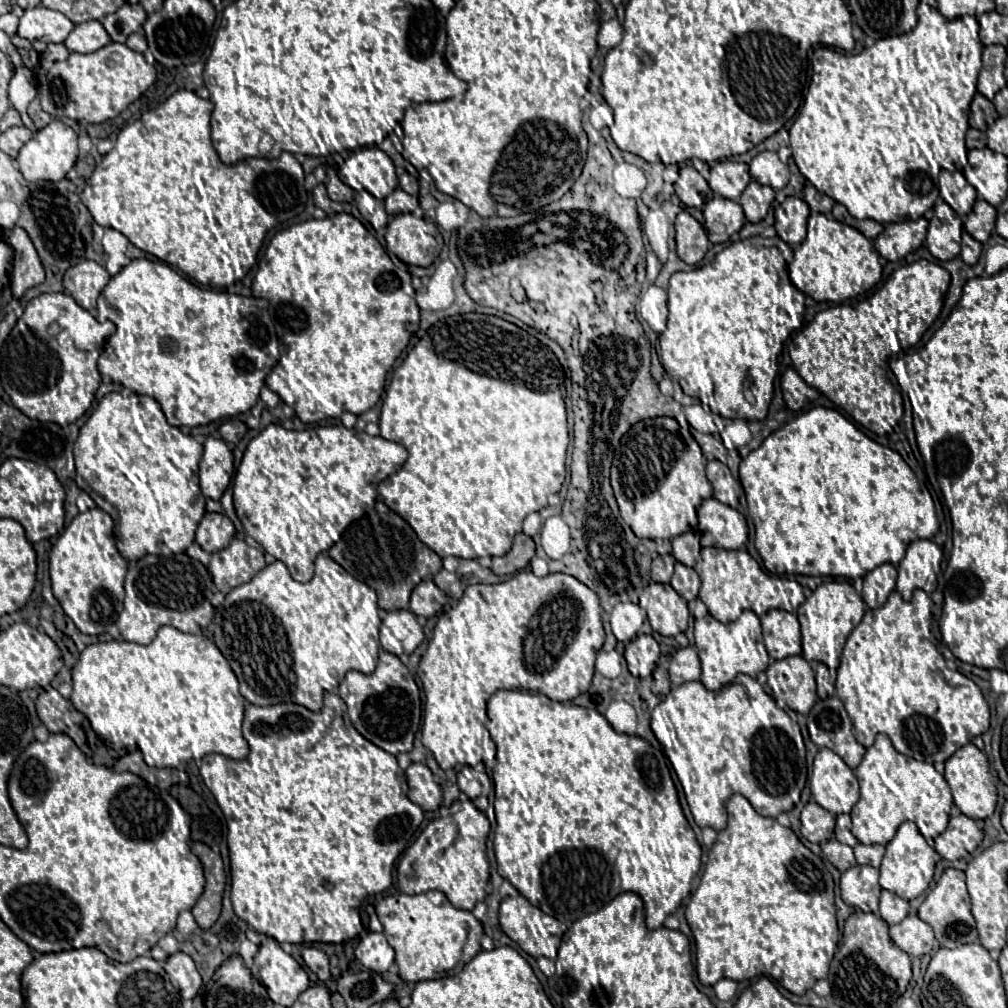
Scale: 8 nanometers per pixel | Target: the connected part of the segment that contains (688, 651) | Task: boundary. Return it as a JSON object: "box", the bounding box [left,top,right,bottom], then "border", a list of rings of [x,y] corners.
{"box":[669,647,701,687],"border":[[[695,647],[677,649],[675,657],[669,663],[669,675],[671,675],[671,683],[675,687],[689,683],[689,681],[699,681],[701,663],[699,663],[699,657],[697,657],[697,649]]]}

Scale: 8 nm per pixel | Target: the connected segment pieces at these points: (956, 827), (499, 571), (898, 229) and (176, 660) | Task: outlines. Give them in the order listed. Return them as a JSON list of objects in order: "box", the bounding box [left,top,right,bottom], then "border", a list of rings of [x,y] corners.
[{"box":[935,815,983,861],"border":[[[957,815],[949,819],[947,831],[935,839],[935,851],[947,861],[957,861],[971,855],[981,841],[983,831],[977,823],[965,815]]]},{"box":[491,533,535,575],"border":[[[517,533],[515,541],[513,541],[513,549],[503,555],[503,557],[495,557],[491,571],[495,575],[511,575],[517,573],[521,569],[525,569],[531,561],[531,557],[535,555],[535,543],[531,537],[527,537],[525,533]]]},{"box":[875,219,927,261],"border":[[[927,219],[889,223],[885,231],[877,237],[875,249],[887,261],[899,261],[905,255],[917,251],[927,235]]]},{"box":[70,627,249,767],"border":[[[163,627],[149,645],[127,641],[89,645],[73,667],[70,701],[89,719],[93,731],[108,746],[129,748],[132,743],[141,749],[149,767],[177,767],[183,761],[199,761],[209,753],[219,753],[227,759],[245,759],[249,755],[249,745],[241,733],[245,699],[239,695],[239,681],[215,643],[203,635],[189,635],[173,627]]]}]

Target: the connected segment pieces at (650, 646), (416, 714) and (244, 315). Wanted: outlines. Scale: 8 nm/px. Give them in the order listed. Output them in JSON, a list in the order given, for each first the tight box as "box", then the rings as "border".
[{"box":[625,635,659,677],"border":[[[637,635],[625,647],[625,661],[633,677],[649,677],[659,659],[659,643],[651,635]]]},{"box":[339,651,421,755],"border":[[[379,651],[377,669],[371,675],[349,671],[339,685],[339,695],[347,703],[347,713],[353,727],[371,743],[385,749],[391,755],[407,753],[413,749],[413,739],[421,719],[419,687],[411,677],[409,669],[391,653]]]},{"box":[96,259,281,427],"border":[[[133,259],[125,269],[111,277],[97,299],[96,318],[100,322],[113,321],[117,327],[101,351],[99,373],[111,377],[133,393],[157,399],[173,427],[197,427],[223,417],[247,413],[257,403],[265,377],[281,355],[263,301],[199,287],[159,261]]]}]

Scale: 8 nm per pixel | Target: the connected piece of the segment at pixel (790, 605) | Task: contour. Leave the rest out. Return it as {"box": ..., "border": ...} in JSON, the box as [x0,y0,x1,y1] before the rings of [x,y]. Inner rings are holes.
{"box":[695,547,806,623],"border":[[[717,547],[701,549],[701,559],[697,561],[695,571],[701,577],[699,599],[721,623],[735,621],[745,609],[755,611],[755,615],[763,615],[769,609],[793,613],[806,600],[803,587],[796,580],[770,575],[747,551],[725,551]]]}

